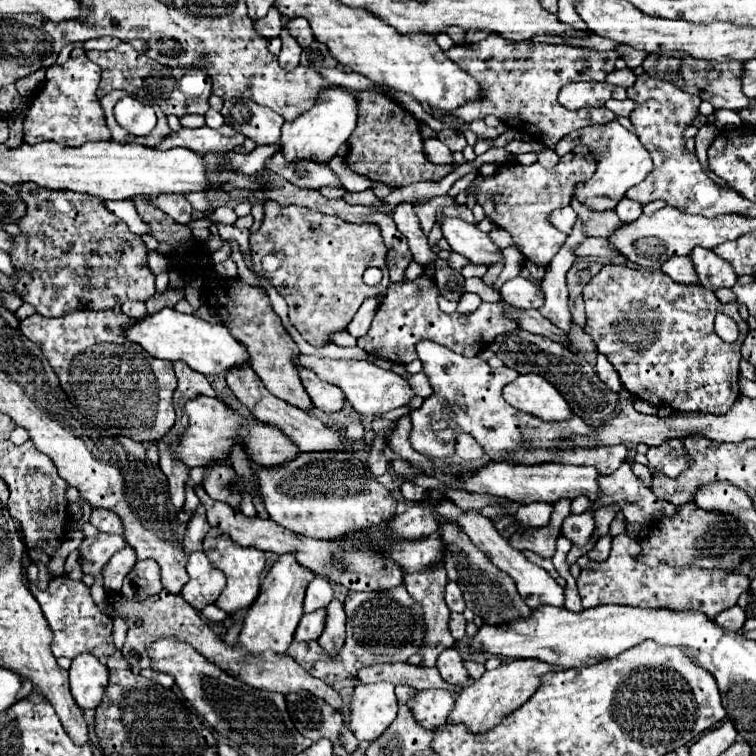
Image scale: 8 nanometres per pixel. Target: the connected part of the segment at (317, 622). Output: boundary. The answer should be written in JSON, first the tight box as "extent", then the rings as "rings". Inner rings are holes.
{"extent":[294,609,326,641],"rings":[[[318,609],[312,613],[306,613],[294,633],[296,641],[310,641],[310,639],[318,639],[322,629],[324,629],[324,619],[326,619],[326,609]]]}

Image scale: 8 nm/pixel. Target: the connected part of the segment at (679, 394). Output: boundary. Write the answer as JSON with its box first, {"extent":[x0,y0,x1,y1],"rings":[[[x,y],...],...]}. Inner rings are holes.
{"extent":[584,265,748,415],"rings":[[[604,265],[598,275],[594,275],[586,287],[584,287],[584,303],[586,303],[586,325],[584,325],[584,331],[592,337],[592,341],[596,343],[598,351],[606,355],[606,359],[614,365],[614,369],[618,371],[620,375],[620,381],[624,385],[626,391],[630,391],[630,395],[634,395],[634,399],[642,399],[642,401],[648,401],[656,407],[672,407],[676,411],[698,411],[698,413],[712,413],[712,415],[722,415],[726,413],[726,409],[730,409],[730,405],[734,405],[734,401],[738,399],[740,391],[738,391],[738,361],[740,361],[740,347],[742,347],[742,341],[744,341],[744,335],[748,333],[748,325],[746,321],[738,315],[737,305],[730,305],[734,303],[722,304],[716,299],[714,291],[710,289],[704,289],[702,285],[676,285],[666,273],[662,273],[660,269],[658,271],[640,271],[640,269],[630,269],[630,267],[624,267],[624,265]],[[718,312],[726,313],[728,317],[732,317],[736,323],[738,323],[738,329],[740,329],[740,337],[734,341],[734,343],[726,343],[722,341],[716,331],[714,331],[714,317]]]}

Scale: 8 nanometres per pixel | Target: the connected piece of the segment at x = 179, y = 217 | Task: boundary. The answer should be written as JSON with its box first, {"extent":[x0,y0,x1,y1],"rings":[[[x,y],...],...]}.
{"extent":[150,195,192,225],"rings":[[[162,195],[162,197],[150,197],[150,203],[162,209],[164,213],[168,213],[170,217],[174,217],[174,221],[178,223],[184,223],[184,225],[192,223],[192,205],[188,203],[186,197]]]}

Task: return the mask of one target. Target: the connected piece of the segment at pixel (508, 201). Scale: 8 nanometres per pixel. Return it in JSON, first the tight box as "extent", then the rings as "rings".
{"extent":[472,153,596,269],"rings":[[[572,153],[560,157],[560,163],[552,169],[544,169],[538,163],[528,167],[518,163],[506,163],[500,165],[492,177],[476,175],[472,191],[476,193],[478,203],[484,207],[486,217],[512,235],[516,247],[524,253],[528,261],[544,269],[566,239],[562,231],[550,225],[548,221],[550,211],[568,205],[574,193],[574,185],[580,181],[588,181],[594,175],[594,171],[596,163],[592,155],[576,157]]]}

